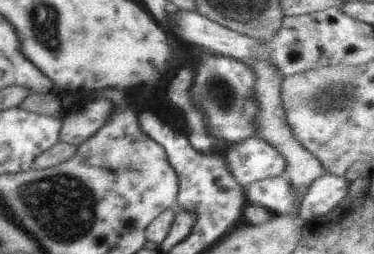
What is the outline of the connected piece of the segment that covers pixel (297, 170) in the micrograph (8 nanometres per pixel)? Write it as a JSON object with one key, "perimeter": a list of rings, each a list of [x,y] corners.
{"perimeter":[[[249,57],[243,60],[250,65],[256,72],[256,89],[254,90],[256,102],[260,107],[260,111],[256,116],[256,133],[253,137],[266,140],[269,144],[284,156],[287,162],[287,170],[285,176],[290,182],[296,194],[303,199],[308,194],[309,187],[316,182],[317,179],[331,174],[325,168],[325,165],[316,158],[316,156],[294,135],[294,132],[288,122],[288,116],[284,110],[284,102],[282,100],[282,82],[285,74],[278,69],[269,59],[258,59],[257,57]]]}

